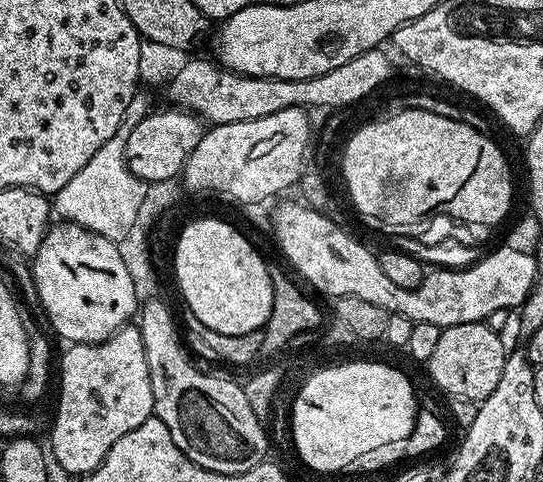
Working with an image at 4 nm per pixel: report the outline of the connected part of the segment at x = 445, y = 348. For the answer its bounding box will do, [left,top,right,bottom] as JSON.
[428,321,508,403]

